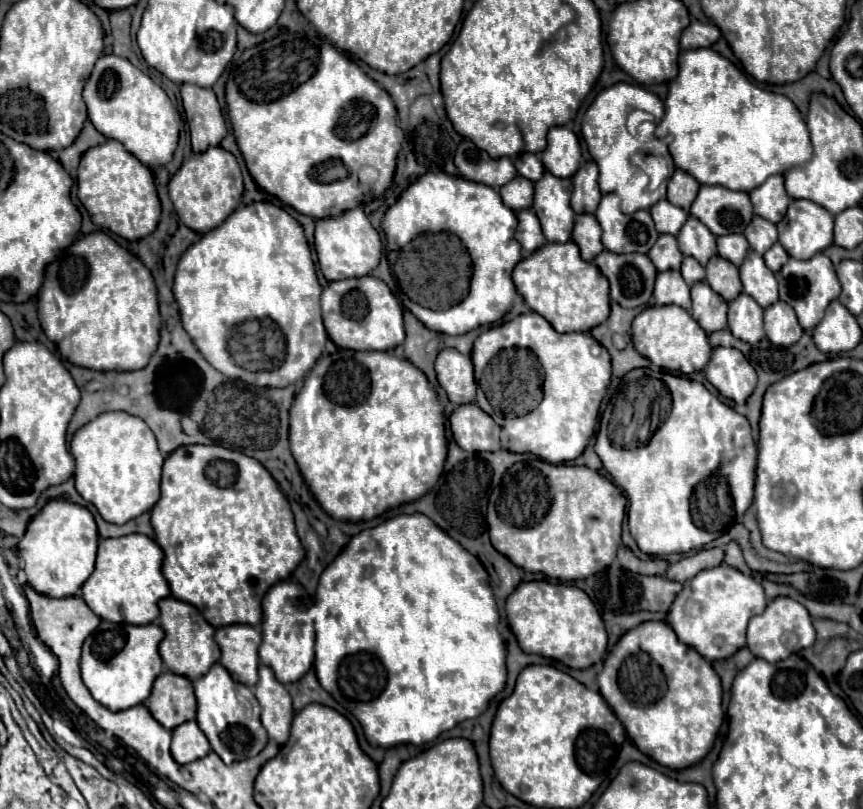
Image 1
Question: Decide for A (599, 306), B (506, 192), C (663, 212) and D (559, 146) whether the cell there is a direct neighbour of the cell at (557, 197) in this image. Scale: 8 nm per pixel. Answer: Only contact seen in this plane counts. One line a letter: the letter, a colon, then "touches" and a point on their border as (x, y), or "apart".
A: touches (558, 242)
B: touches (533, 195)
C: apart
D: touches (556, 175)

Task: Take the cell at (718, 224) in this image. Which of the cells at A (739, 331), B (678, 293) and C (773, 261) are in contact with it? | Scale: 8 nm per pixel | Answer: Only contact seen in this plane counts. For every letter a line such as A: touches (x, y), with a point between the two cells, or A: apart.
A: apart
B: apart
C: apart

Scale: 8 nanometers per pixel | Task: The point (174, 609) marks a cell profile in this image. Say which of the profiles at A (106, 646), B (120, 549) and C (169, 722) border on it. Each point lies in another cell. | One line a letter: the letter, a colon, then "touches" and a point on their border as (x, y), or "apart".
A: touches (159, 643)
B: touches (158, 606)
C: touches (179, 674)

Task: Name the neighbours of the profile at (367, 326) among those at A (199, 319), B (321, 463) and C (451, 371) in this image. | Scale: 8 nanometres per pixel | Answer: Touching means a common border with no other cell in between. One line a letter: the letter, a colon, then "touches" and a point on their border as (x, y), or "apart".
A: touches (323, 323)
B: touches (347, 349)
C: apart

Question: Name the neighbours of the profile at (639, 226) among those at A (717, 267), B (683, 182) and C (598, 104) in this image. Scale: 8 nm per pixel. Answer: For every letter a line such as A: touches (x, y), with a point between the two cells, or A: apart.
A: apart
B: apart
C: touches (619, 204)

